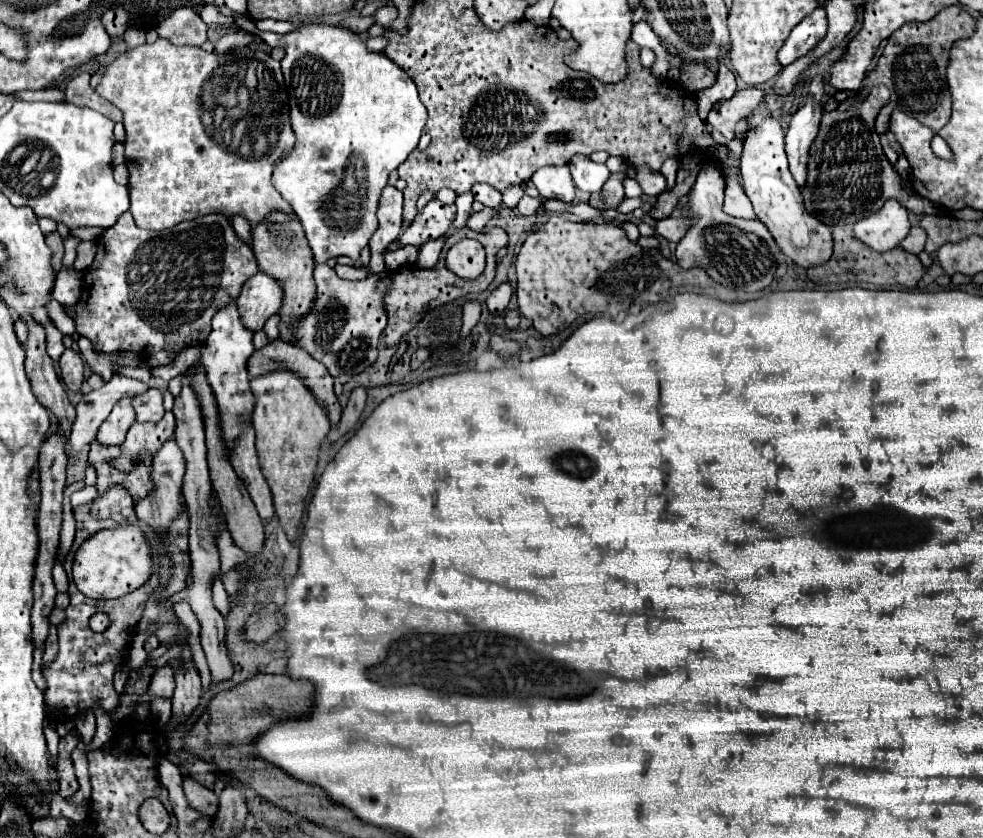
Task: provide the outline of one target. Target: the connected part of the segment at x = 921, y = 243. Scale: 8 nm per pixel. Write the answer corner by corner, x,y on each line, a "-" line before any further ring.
915,225
915,227
911,227
909,235
901,241
901,247
903,247
905,251
913,253
913,255
919,255
919,253
923,251
923,247
925,247
925,241
927,241
925,229
919,227
919,225

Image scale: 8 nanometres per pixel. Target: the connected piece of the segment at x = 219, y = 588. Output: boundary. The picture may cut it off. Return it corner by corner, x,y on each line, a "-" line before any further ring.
221,577
212,585
213,603
217,610
226,617
230,610
228,595
222,584

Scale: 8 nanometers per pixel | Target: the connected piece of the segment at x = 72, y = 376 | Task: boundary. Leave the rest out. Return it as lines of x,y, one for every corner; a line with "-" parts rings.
65,349
65,353
59,359
59,367
61,367
61,381
73,391
79,393
81,385
83,385
83,359
79,353
75,353
73,349

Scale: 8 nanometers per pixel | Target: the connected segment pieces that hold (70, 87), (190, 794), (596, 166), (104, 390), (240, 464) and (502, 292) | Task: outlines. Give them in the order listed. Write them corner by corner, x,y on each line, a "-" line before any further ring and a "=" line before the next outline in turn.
79,73
79,75
75,75
75,77
67,83
65,97
67,97
69,103
95,109
95,111
99,111
101,115
109,117
109,119
115,121
115,123
117,123
117,121
123,121
123,113
121,113
113,103
109,103
107,99
103,99
101,95
97,95
97,93
91,89
91,85
89,85
89,73
=
185,777
183,779
183,789
185,789
185,795
187,795
187,801
193,809
197,809
199,813
203,815
209,815
209,817
215,817
217,815
217,809
219,809
219,797
211,791
211,789
205,789
201,787
195,779
191,777
=
573,157
573,161
569,163
573,181
577,185
577,189
585,191
585,193
595,193
601,191
603,183
609,179
609,169
603,163
593,163
587,157
=
113,375
111,381
107,381
101,389
83,395
83,399
77,403
77,419
73,425
73,433
69,437
71,445
73,445
73,453
69,453
69,463
73,463
73,459
81,451
81,447
89,445
95,439
101,423
109,417
113,405
121,397
125,397
125,395
137,397
149,389
151,387
147,383
141,383
137,379
=
245,425
245,433
239,437
237,447
233,449
231,465
237,473
237,477
245,483
245,487
259,511
259,517
263,521
269,521
275,515
273,499
271,499
271,489
259,469
259,461
257,461
257,453
255,453
255,433
253,433
251,425
=
511,283
499,285
499,287
487,297
487,301
485,301
485,303
487,303
487,309
491,311
491,315
501,315
501,313
505,313
511,295
513,295

